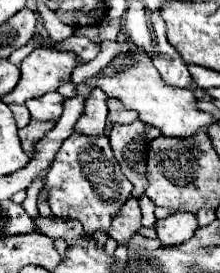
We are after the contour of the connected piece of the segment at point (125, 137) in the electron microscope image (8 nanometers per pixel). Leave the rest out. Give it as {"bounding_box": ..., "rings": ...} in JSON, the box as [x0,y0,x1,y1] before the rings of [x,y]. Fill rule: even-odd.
{"bounding_box":[109,119,161,197],"rings":[[[141,119],[131,125],[113,125],[109,139],[119,161],[123,175],[133,183],[133,197],[141,197],[147,189],[147,149],[153,139],[161,137],[161,131]]]}

